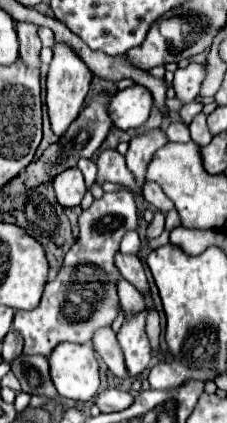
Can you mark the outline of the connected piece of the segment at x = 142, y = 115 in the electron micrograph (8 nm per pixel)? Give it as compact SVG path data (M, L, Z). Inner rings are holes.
M134 84L126 90L118 90L110 100L112 124L120 130L136 130L144 126L152 110L152 94L148 88Z

